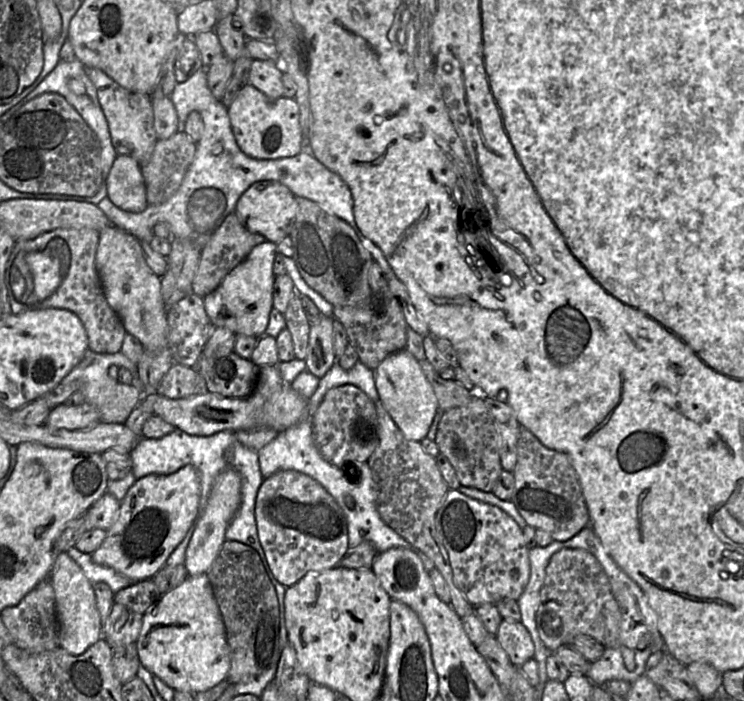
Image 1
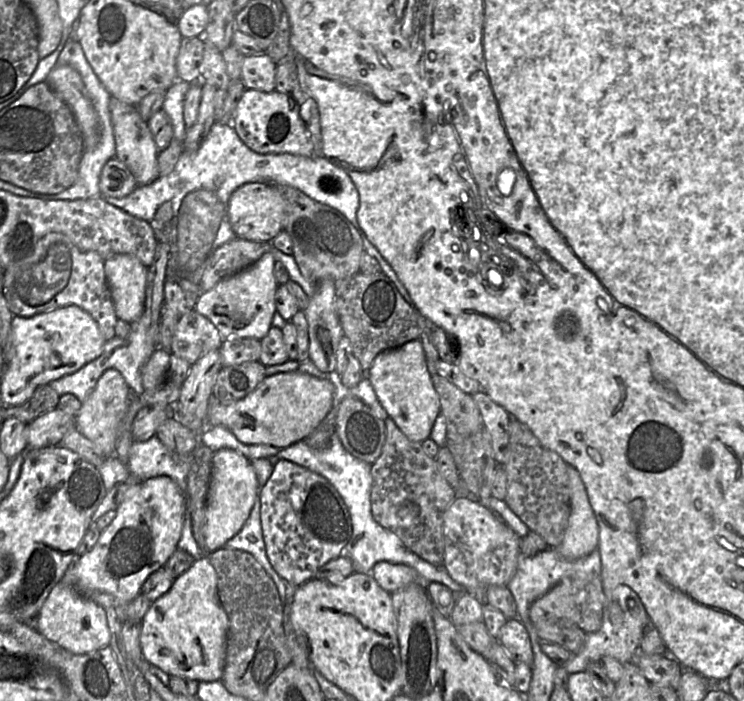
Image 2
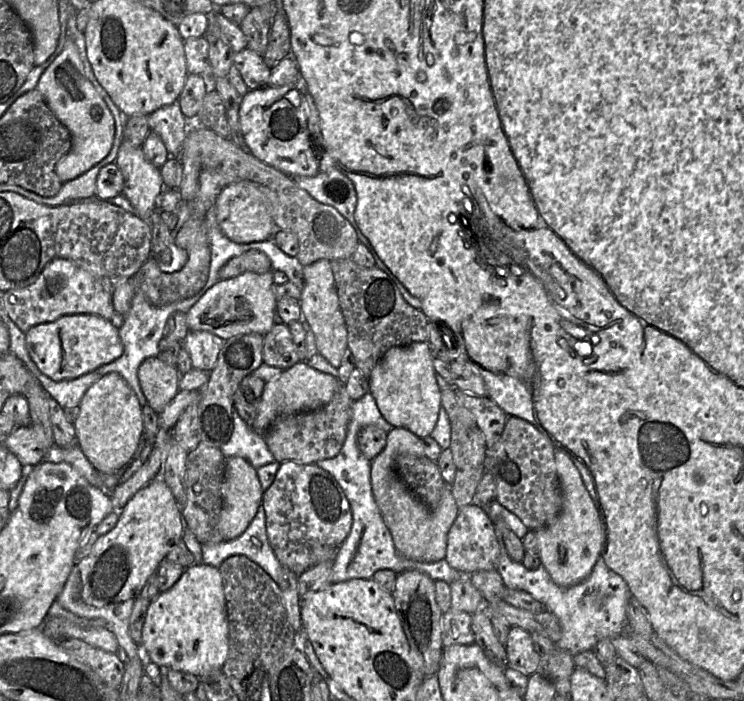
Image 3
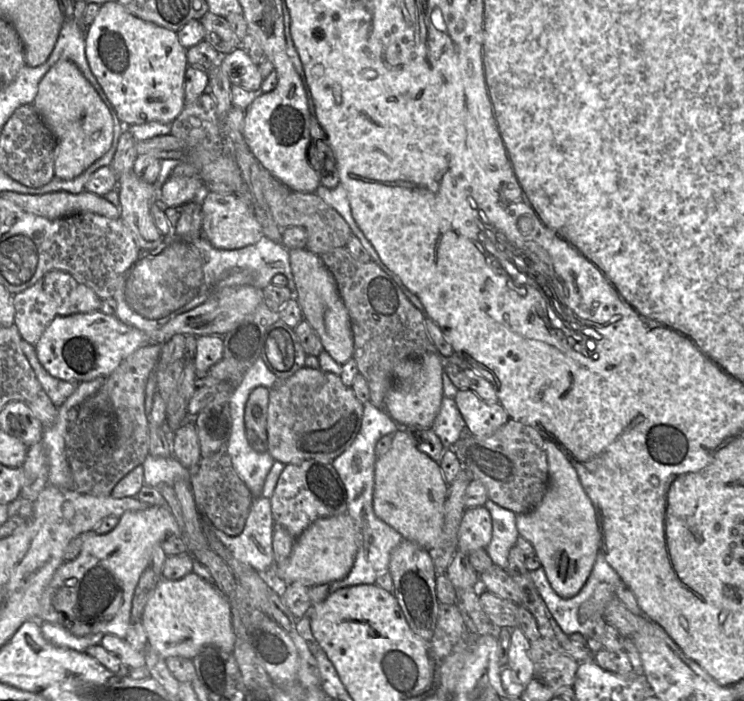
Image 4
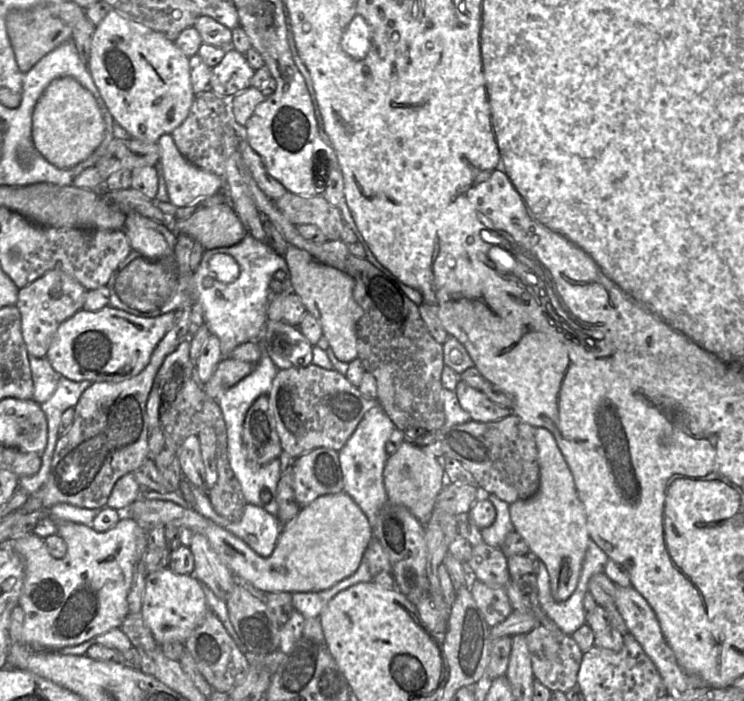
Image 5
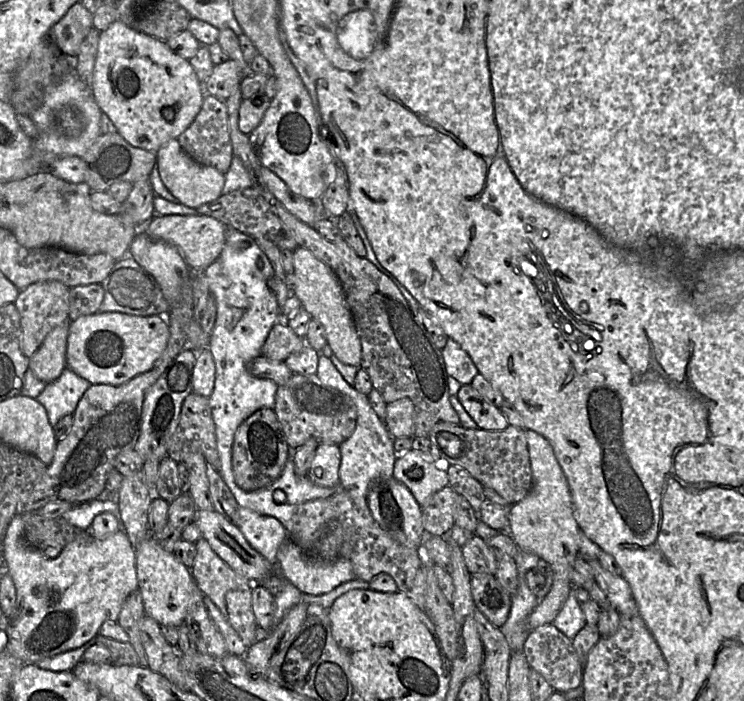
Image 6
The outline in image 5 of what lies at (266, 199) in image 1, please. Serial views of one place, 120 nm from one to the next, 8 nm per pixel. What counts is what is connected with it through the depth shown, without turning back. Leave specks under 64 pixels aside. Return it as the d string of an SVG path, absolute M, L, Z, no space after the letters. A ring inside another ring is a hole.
M230 203L219 204L211 207L200 208L195 211L191 216L186 219L176 220L174 219L171 225L165 225L169 229L172 229L176 234L186 234L196 241L198 241L204 250L211 250L222 247L230 247L239 243L248 233L245 227L243 226L238 215L234 211Z

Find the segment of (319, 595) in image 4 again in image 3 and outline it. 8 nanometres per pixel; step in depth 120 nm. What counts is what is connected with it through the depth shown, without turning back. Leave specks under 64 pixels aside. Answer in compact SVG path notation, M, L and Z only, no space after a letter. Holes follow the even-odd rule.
M370 392L351 405L351 420L341 451L335 457L316 462L316 465L330 473L342 488L351 508L352 527L347 538L339 547L331 575L331 583L339 583L351 579L373 579L373 575L380 569L390 569L401 573L409 570L420 571L432 580L443 580L451 584L465 572L452 568L444 559L436 562L419 562L403 557L396 549L392 535L385 525L372 493L370 479L371 461L367 460L357 445L359 431L368 425L375 425L386 433L393 428L380 413Z

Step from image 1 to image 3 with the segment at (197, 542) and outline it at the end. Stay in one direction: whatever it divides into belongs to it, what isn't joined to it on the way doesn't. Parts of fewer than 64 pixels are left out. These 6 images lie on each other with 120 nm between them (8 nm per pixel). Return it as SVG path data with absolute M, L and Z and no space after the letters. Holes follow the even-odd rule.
M238 456L226 458L223 505L219 520L222 540L233 540L246 530L257 513L263 493L257 471L247 460Z

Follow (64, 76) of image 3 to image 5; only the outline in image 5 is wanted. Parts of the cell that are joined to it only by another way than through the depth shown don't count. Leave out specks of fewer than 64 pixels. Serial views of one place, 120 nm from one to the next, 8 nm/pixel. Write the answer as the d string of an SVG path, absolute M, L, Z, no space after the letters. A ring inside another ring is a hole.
M72 77L53 80L39 98L34 112L32 139L37 150L54 166L67 169L87 159L100 145L105 123L93 95Z

